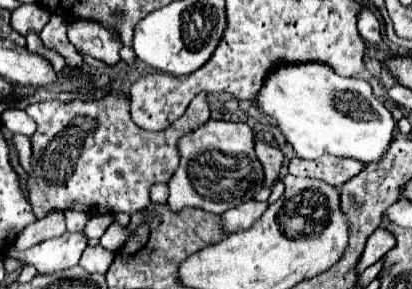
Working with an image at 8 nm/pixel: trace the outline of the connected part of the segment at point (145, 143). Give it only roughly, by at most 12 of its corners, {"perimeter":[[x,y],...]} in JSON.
{"perimeter":[[198,93],[168,129],[130,99],[36,103],[26,199],[136,213],[178,169],[176,141],[210,119]]}

